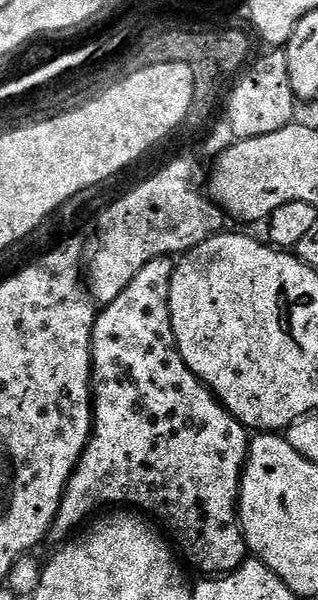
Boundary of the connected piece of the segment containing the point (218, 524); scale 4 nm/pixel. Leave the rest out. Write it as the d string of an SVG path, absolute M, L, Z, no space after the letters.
M172 257L151 260L151 264L147 264L142 268L139 276L135 276L135 280L131 280L131 284L127 284L127 288L123 288L123 292L119 292L119 296L115 296L115 300L108 302L97 315L95 328L93 329L93 431L88 444L85 445L85 451L82 452L81 458L77 461L77 466L73 469L73 474L69 478L65 495L59 504L57 518L53 522L51 534L54 539L56 537L61 538L60 540L68 539L70 537L69 530L75 529L88 514L95 513L100 506L121 506L117 508L138 506L139 509L146 510L146 512L141 511L146 515L154 514L154 516L149 516L156 519L166 531L169 529L173 533L174 539L172 538L172 541L175 543L176 549L183 555L183 558L183 553L185 553L186 559L184 558L184 561L186 563L189 561L195 569L202 570L202 575L220 576L229 574L232 570L237 570L247 561L245 538L241 535L237 517L237 496L241 493L241 473L245 471L245 458L249 454L251 438L247 433L246 426L217 401L216 396L209 391L208 386L200 378L195 377L189 371L183 356L179 352L175 332L171 324L171 308L169 307L174 265L175 262Z

